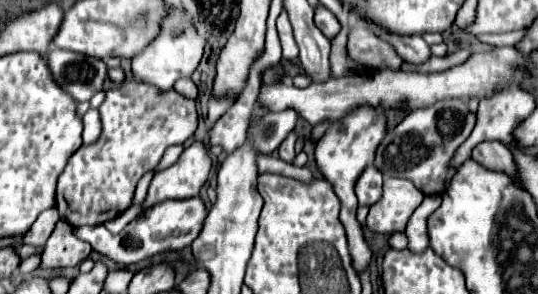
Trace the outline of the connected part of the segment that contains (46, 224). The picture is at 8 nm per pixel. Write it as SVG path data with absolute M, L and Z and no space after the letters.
M48 209L44 213L40 213L40 217L32 223L32 229L24 235L24 243L26 245L44 245L54 229L58 221L58 211L56 209Z

